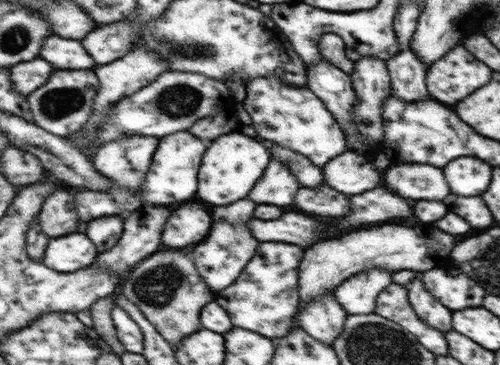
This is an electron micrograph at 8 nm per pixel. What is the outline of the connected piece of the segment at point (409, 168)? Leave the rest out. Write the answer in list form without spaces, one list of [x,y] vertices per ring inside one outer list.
[[[393,164],[387,168],[385,184],[411,200],[443,200],[451,194],[443,170],[427,164]]]

